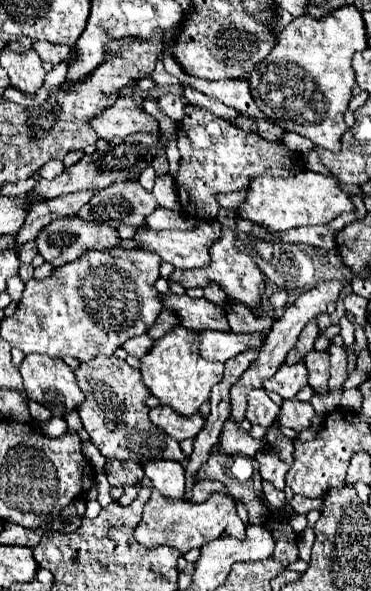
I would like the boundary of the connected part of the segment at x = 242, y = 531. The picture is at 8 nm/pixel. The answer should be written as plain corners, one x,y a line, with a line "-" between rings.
152,489
152,495
148,503
144,505
142,521
134,529
134,537
140,545
146,549
168,545
176,547
180,553
188,553
194,547
202,547
212,539
218,537
236,537
244,539
246,537
246,525
240,521
236,513
236,503
230,497
224,497
224,493
212,493
204,503
188,503
188,501
170,501
166,497
160,497
156,489

